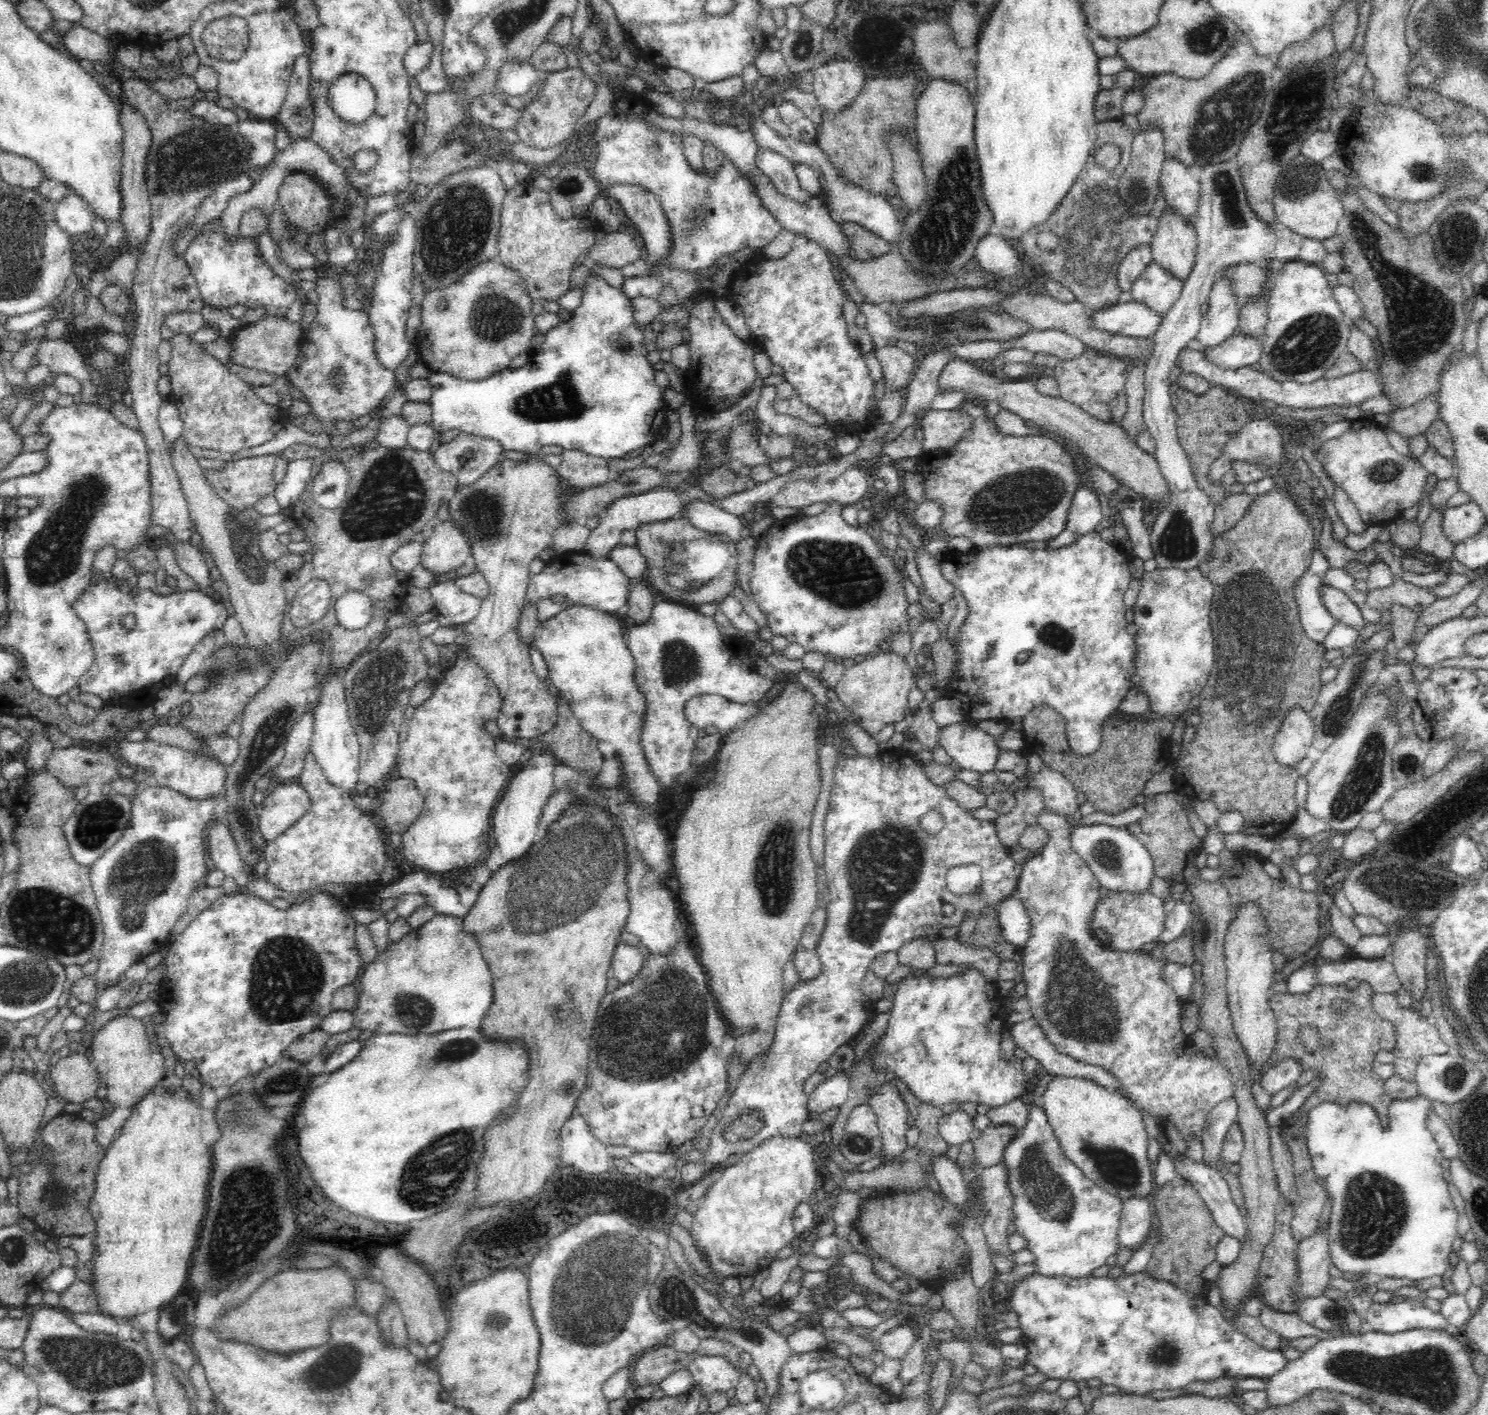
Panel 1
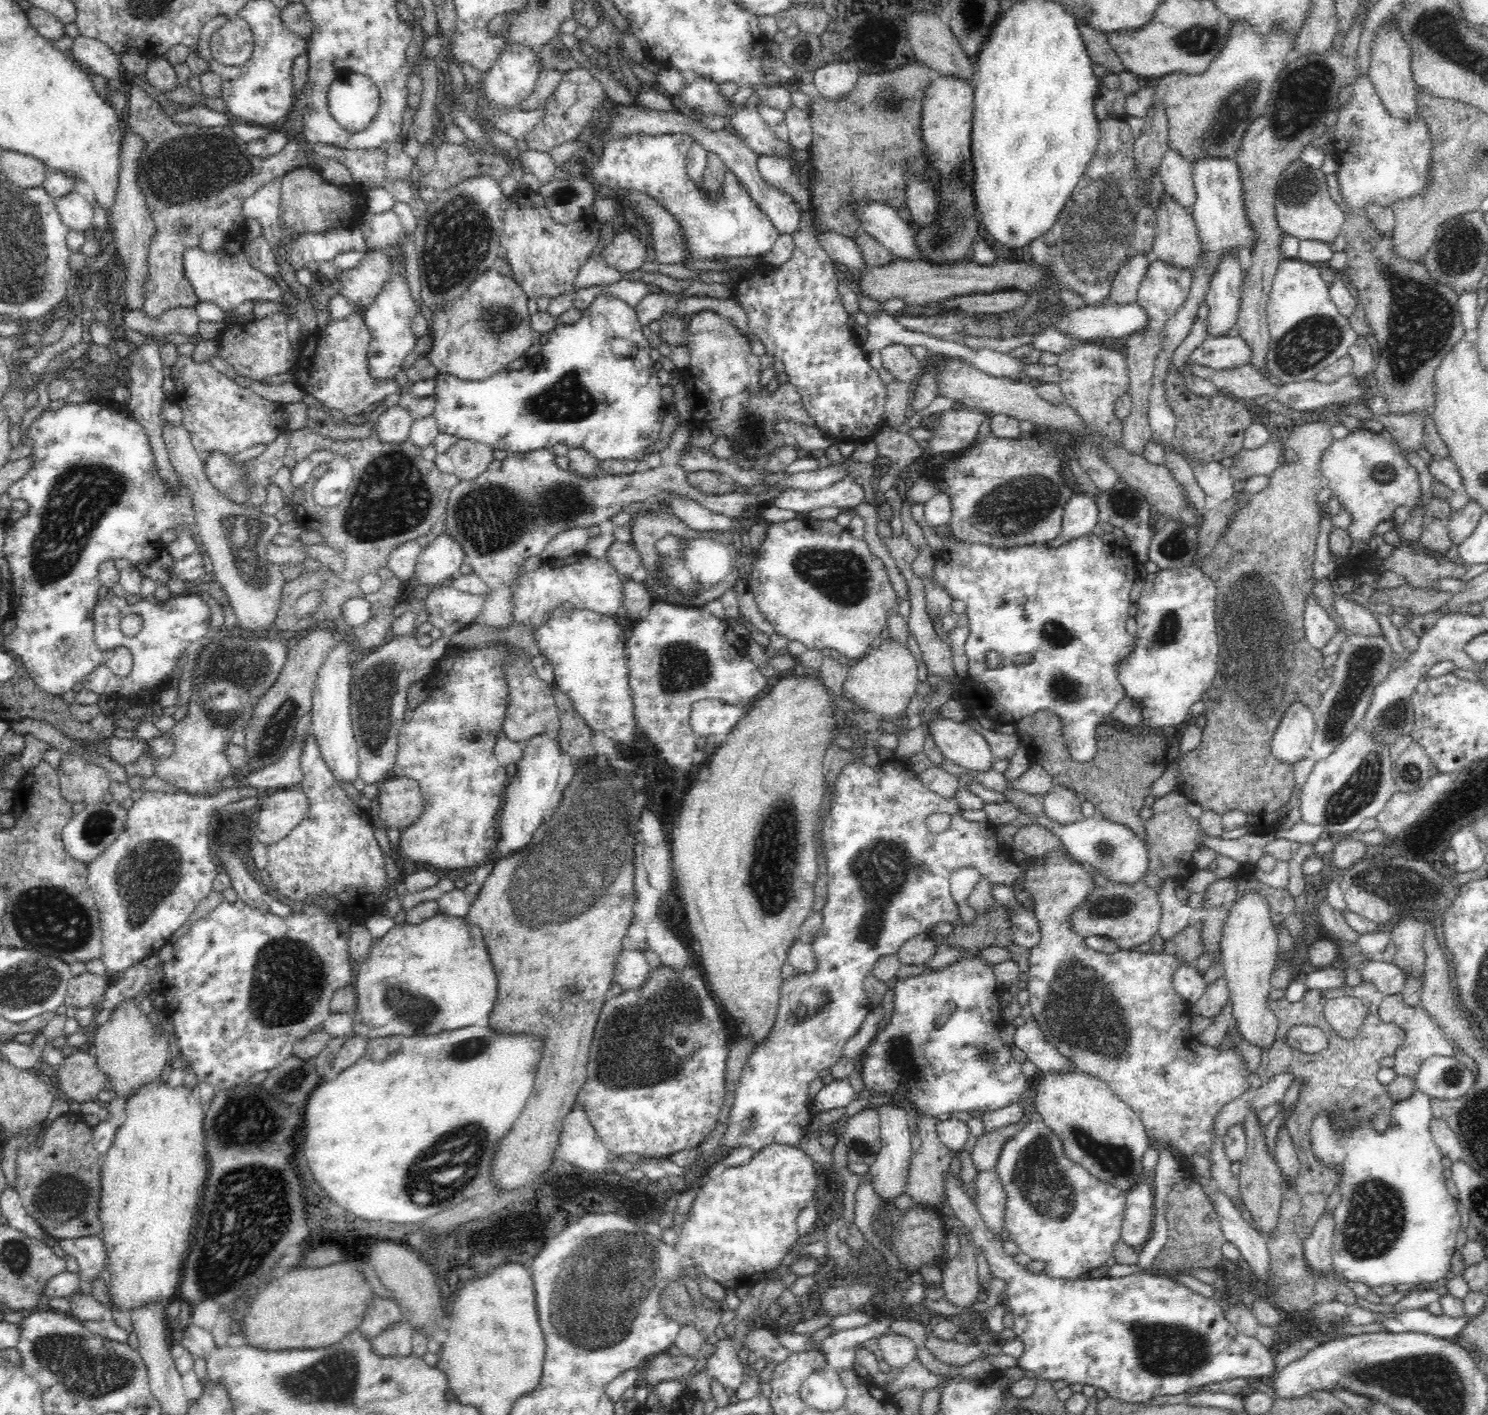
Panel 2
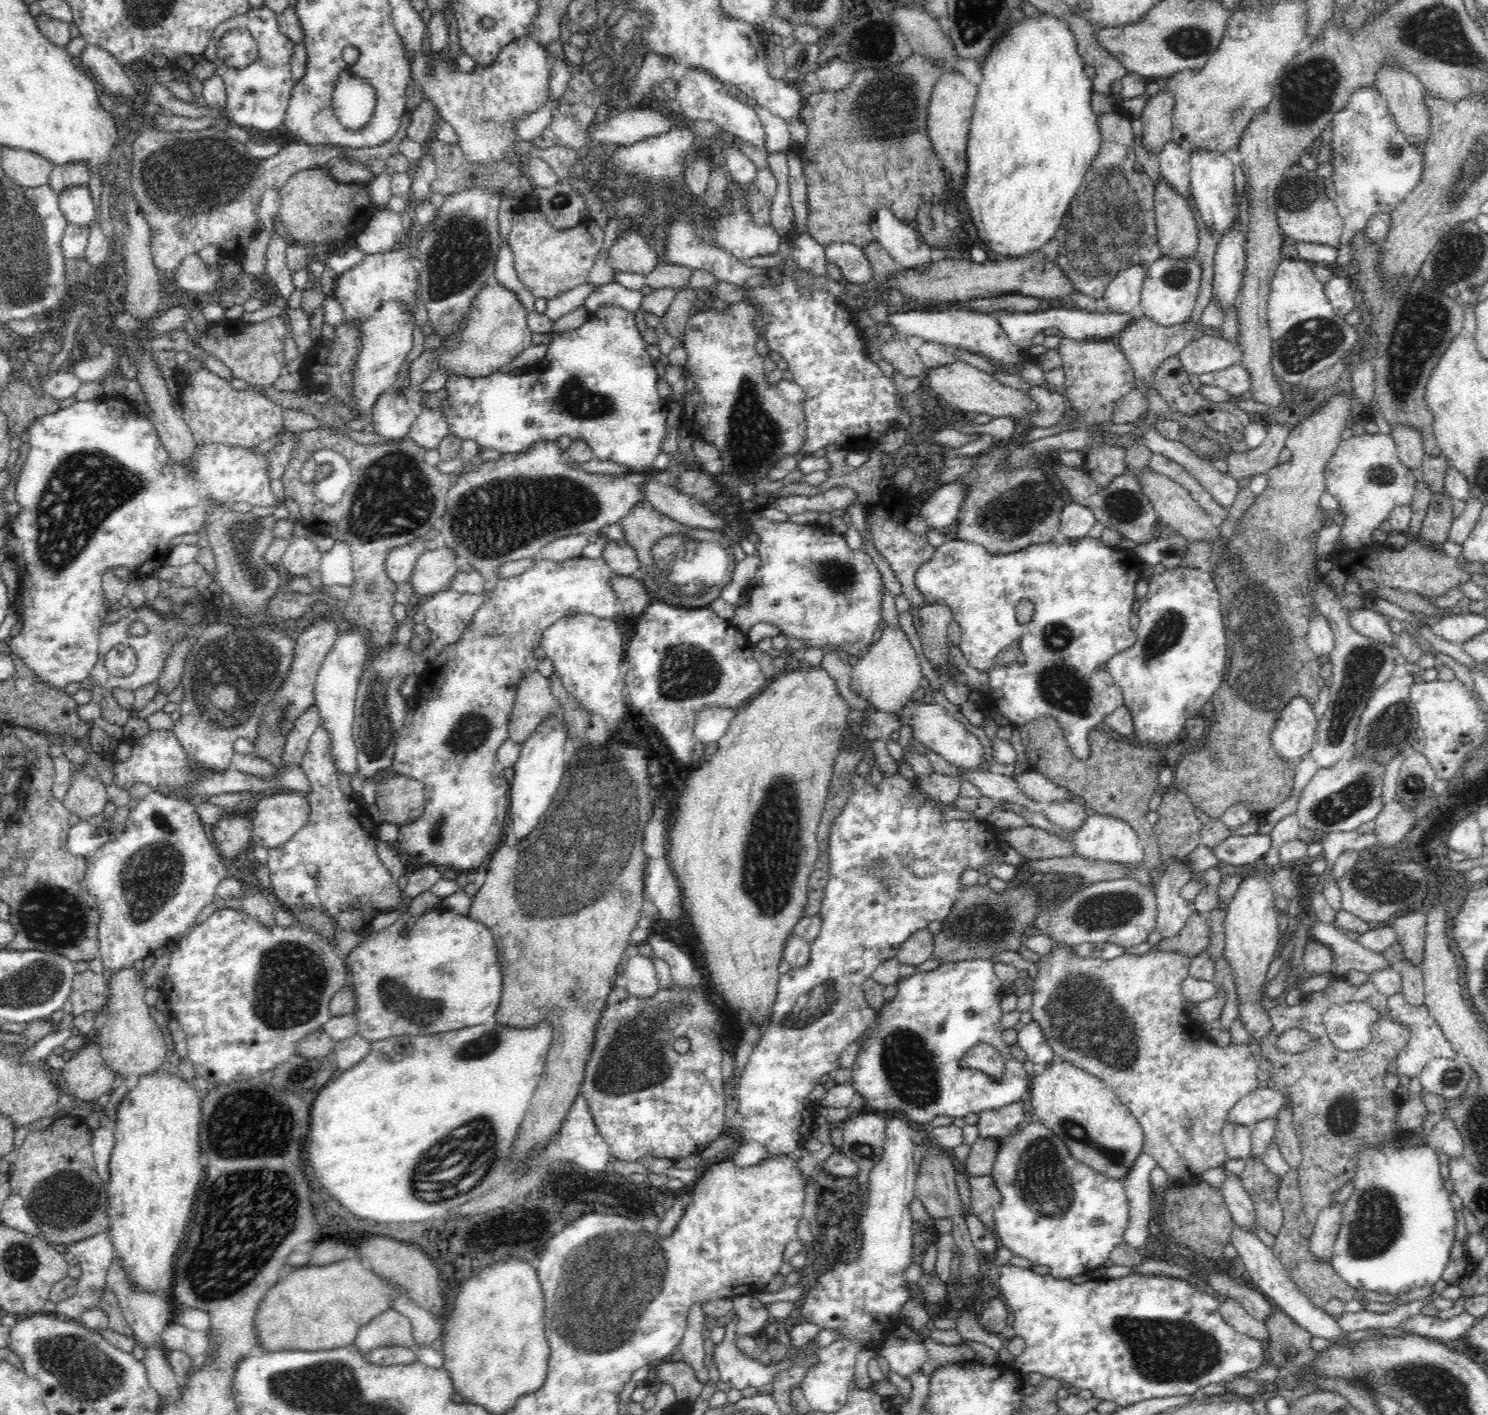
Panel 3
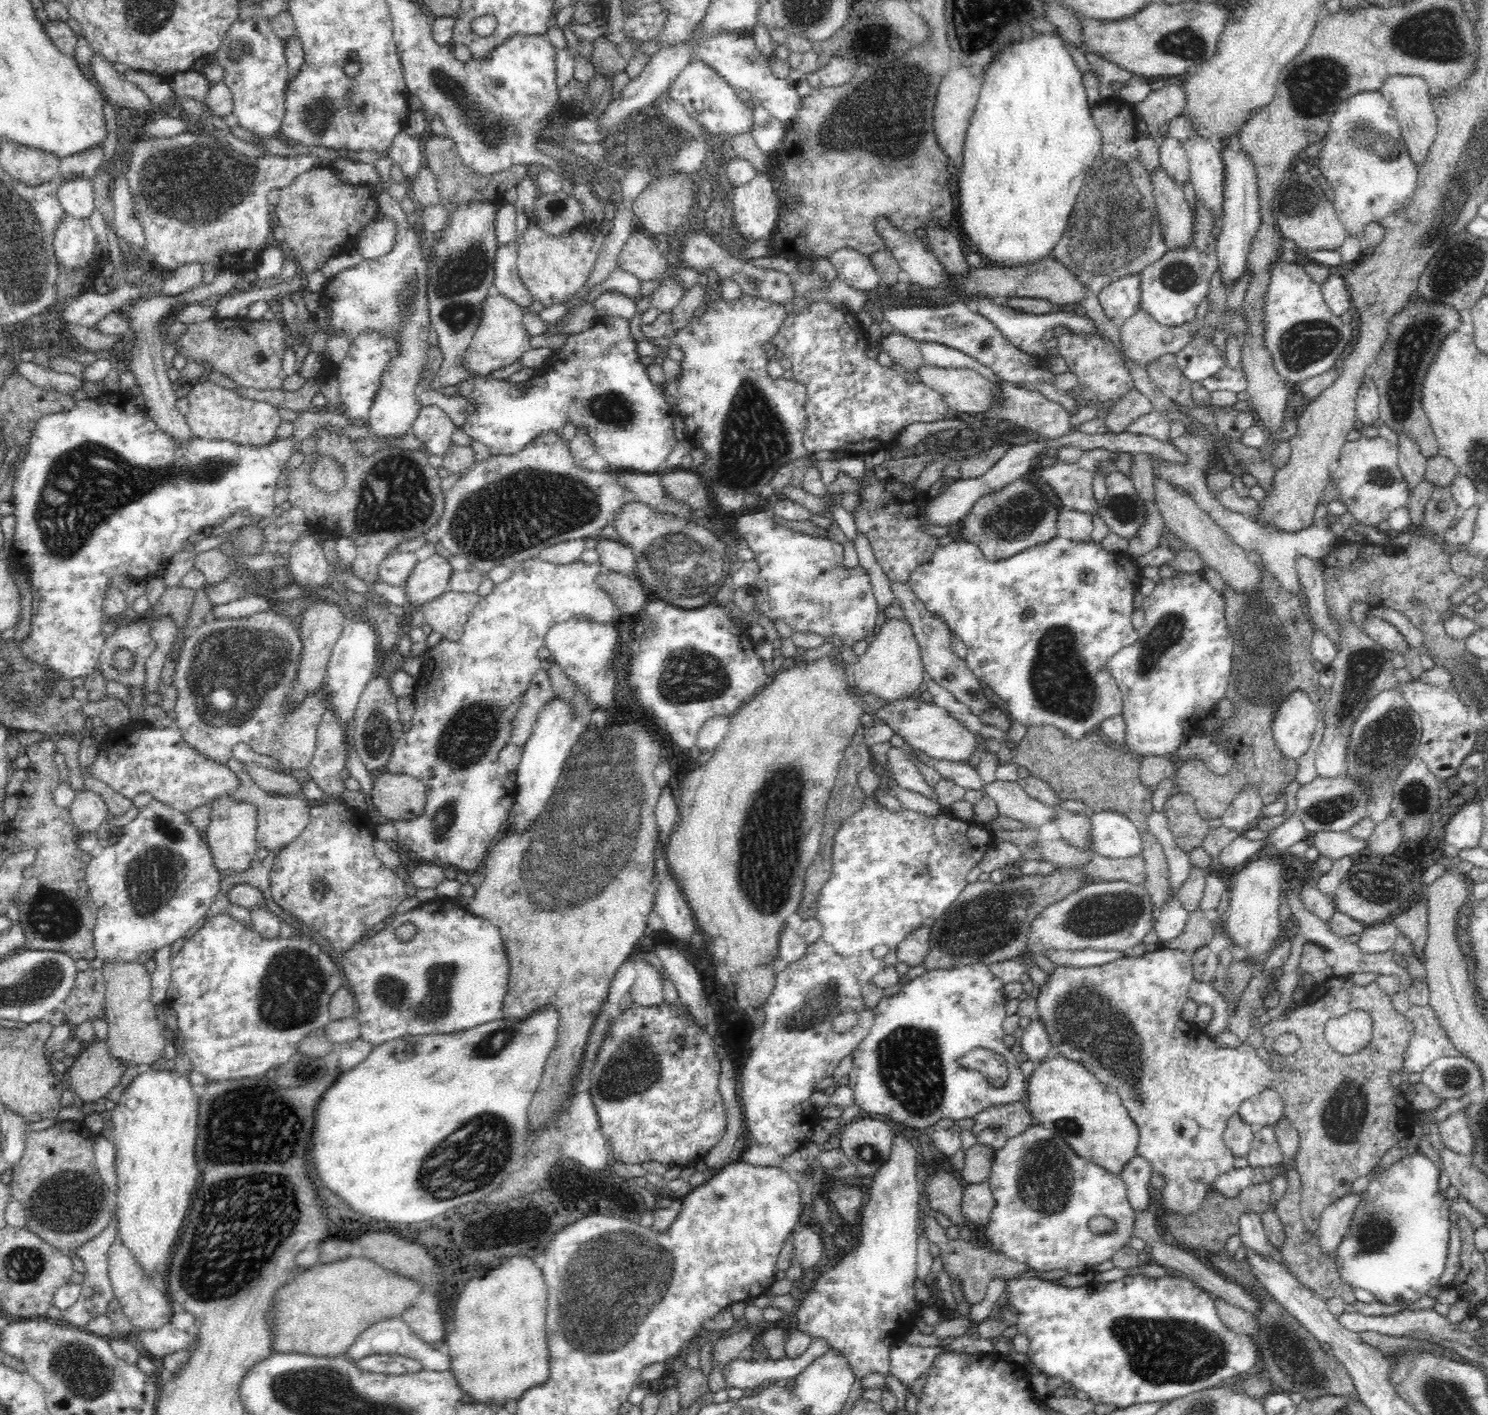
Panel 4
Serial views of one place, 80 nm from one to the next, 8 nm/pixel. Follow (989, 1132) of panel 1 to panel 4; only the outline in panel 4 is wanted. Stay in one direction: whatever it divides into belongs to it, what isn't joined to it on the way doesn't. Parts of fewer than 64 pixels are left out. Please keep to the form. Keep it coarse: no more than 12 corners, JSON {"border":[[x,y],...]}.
{"border":[[974,1144],[960,1171],[966,1184],[989,1180],[995,1149]]}

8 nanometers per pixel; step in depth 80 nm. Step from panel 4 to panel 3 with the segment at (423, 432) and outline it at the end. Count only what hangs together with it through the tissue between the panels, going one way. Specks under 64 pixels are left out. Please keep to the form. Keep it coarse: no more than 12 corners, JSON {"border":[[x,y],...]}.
{"border":[[421,410],[408,437],[426,450],[449,436],[442,410]]}

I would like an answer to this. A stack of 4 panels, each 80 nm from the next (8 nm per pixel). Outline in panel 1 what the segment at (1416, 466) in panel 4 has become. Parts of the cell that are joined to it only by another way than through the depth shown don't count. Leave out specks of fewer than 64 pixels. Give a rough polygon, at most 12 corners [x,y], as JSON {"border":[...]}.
{"border":[[1437,392],[1384,418],[1406,441],[1438,419]]}

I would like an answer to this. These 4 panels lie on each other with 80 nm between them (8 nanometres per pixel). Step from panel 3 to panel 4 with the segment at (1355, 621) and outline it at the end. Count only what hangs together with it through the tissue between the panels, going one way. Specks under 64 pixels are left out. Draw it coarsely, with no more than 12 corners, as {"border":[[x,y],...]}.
{"border":[[1367,614],[1362,632],[1382,648],[1403,654],[1406,637],[1391,623]]}

